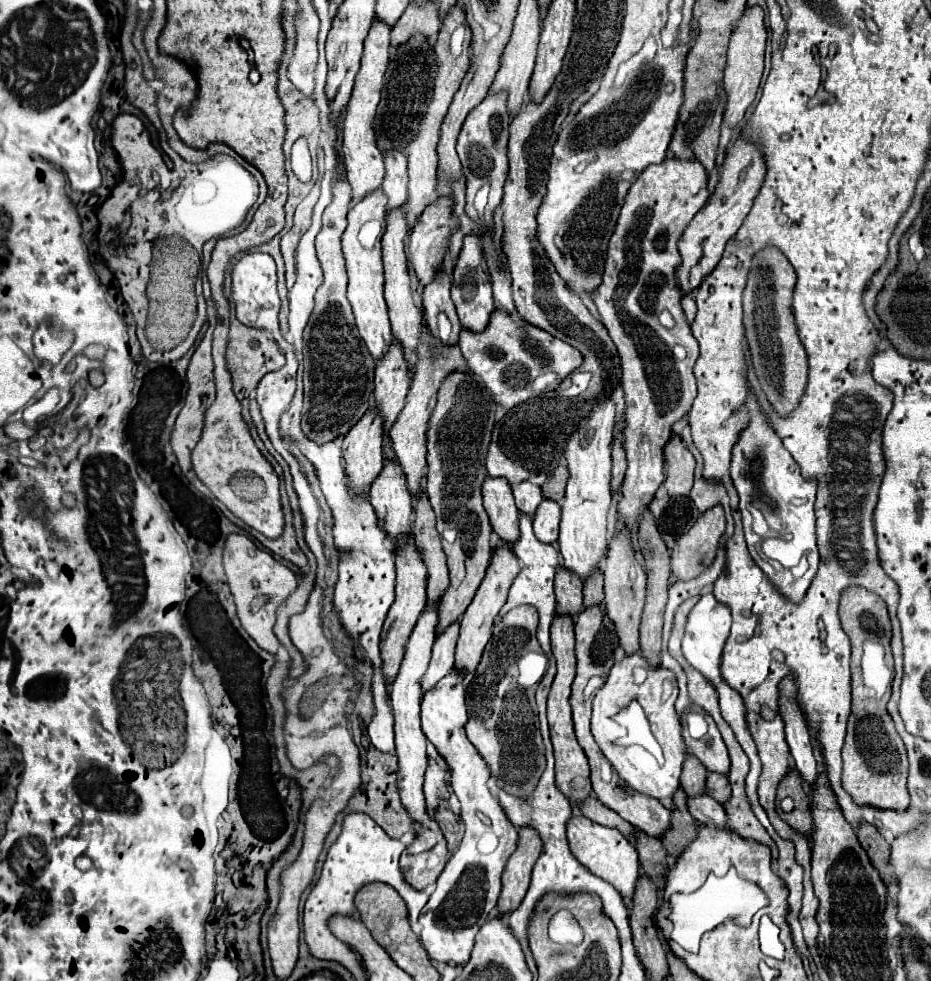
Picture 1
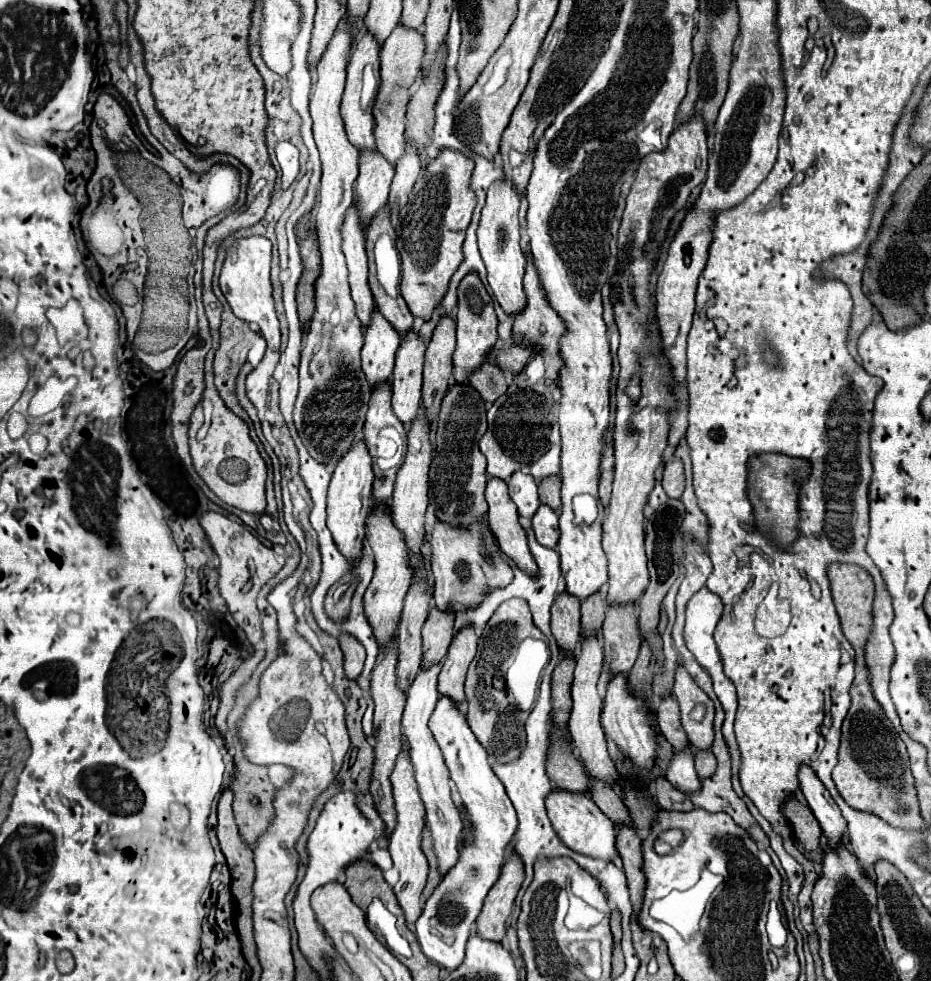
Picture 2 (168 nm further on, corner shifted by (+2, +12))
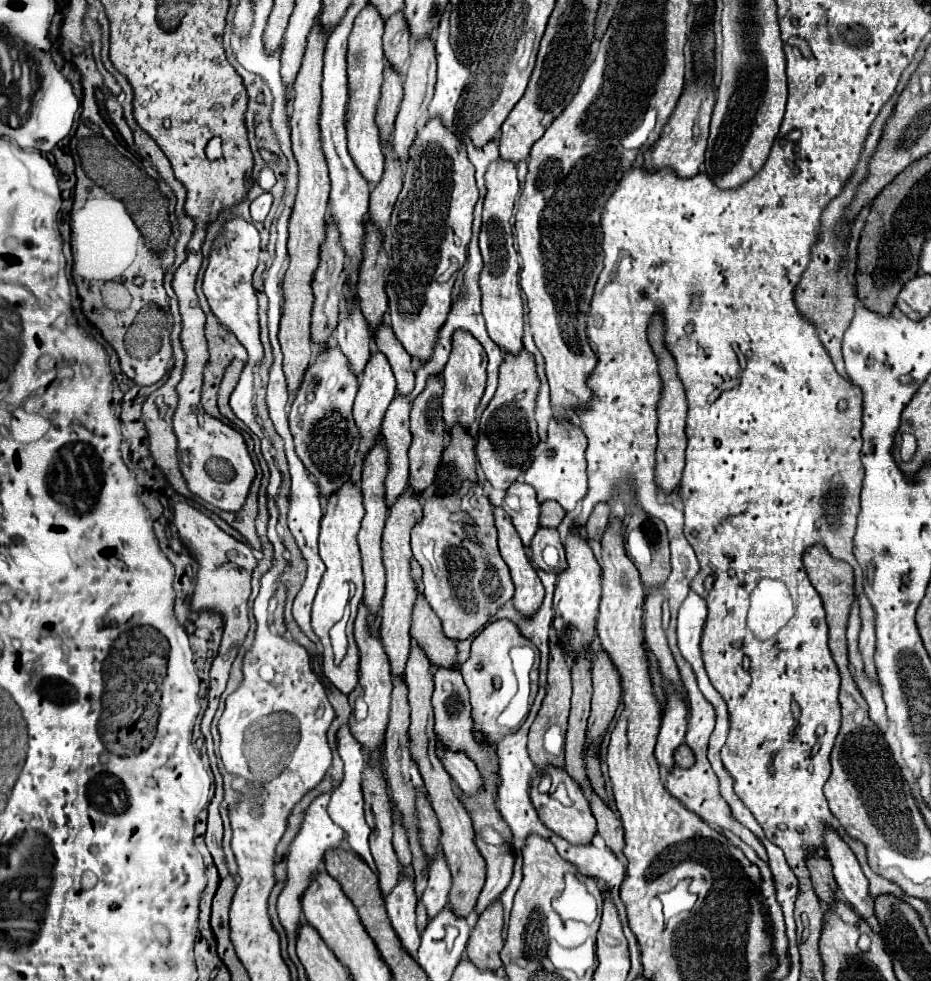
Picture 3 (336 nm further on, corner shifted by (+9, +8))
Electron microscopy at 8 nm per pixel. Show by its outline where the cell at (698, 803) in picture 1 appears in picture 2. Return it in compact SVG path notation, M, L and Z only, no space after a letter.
M688 744L684 750L674 750L670 766L666 770L666 778L672 786L676 786L680 792L688 794L700 788L700 778L694 772L694 750L692 744Z

